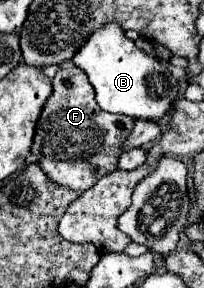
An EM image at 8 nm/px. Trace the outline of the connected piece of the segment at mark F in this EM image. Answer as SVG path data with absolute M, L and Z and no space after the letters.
M65 62L57 76L53 78L53 92L47 98L47 104L43 106L37 126L35 126L35 138L33 138L33 154L37 156L39 166L43 172L55 180L57 184L75 188L75 190L87 190L91 188L101 176L109 174L111 170L117 168L117 158L119 158L119 144L123 144L123 138L129 136L133 122L129 116L119 116L119 114L109 114L103 112L95 104L95 92L91 88L91 82L87 80L87 74L79 70L75 64Z

